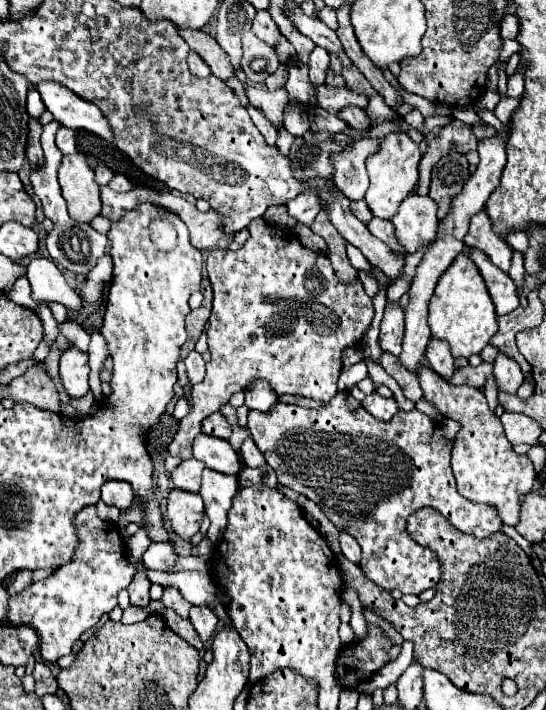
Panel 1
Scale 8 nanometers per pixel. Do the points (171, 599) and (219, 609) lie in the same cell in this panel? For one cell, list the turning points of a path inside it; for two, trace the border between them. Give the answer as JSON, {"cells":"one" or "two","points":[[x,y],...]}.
{"cells":"two","points":[[165,587],[176,587],[179,590],[179,593],[182,594],[182,596],[188,602],[191,602],[193,605]]}

